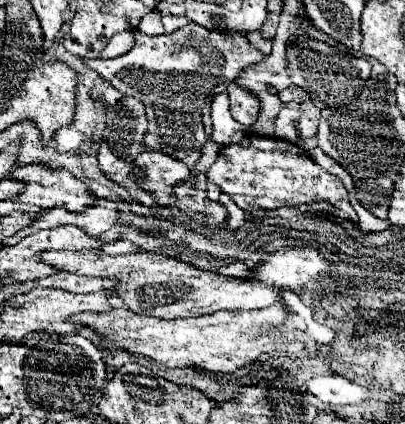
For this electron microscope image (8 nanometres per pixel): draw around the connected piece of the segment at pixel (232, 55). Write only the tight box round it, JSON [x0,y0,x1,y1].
[86,22,264,176]

